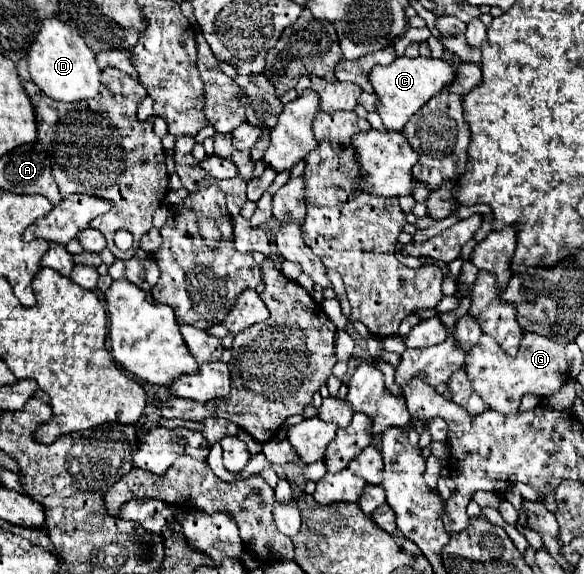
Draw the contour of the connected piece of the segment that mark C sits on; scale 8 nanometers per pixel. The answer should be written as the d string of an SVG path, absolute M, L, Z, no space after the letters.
M400 56L388 66L374 66L370 70L370 82L374 86L374 94L378 96L376 112L380 114L386 130L402 130L412 114L416 114L434 94L442 92L454 80L454 68L444 60L434 58L408 58Z

